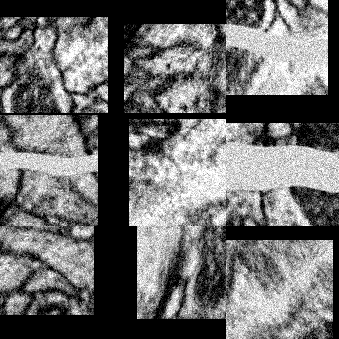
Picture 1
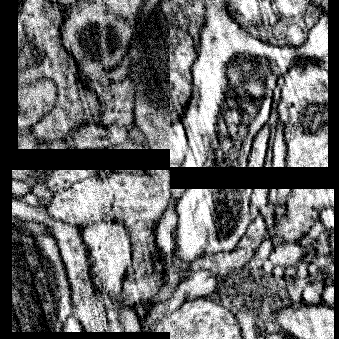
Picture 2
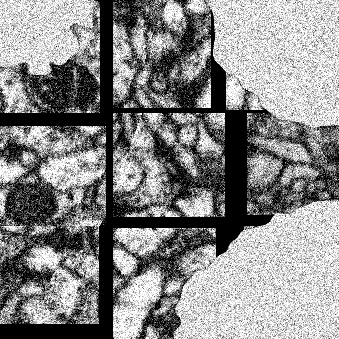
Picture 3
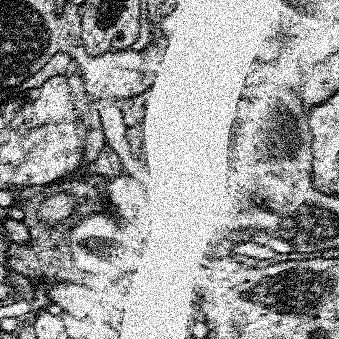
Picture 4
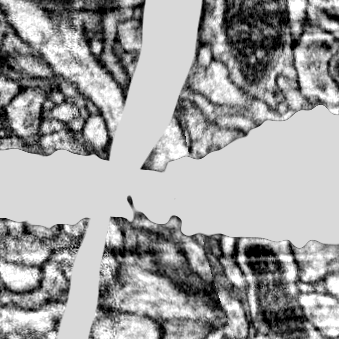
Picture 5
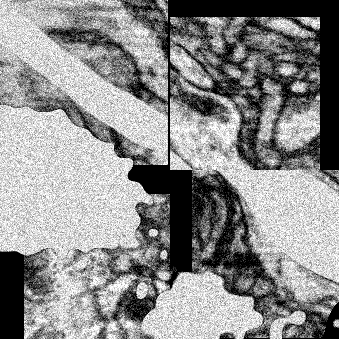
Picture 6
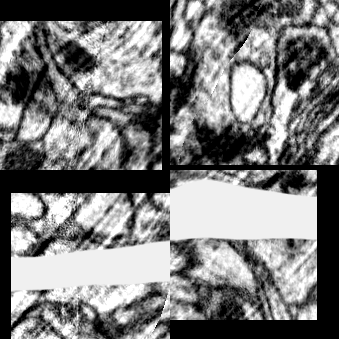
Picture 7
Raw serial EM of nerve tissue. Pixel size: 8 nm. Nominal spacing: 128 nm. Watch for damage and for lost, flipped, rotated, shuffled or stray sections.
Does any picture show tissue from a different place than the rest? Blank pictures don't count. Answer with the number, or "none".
none

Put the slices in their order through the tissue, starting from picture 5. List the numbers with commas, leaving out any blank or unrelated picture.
5, 1, 7, 3, 6, 2, 4

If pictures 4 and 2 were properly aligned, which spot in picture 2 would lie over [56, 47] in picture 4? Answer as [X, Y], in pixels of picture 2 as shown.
[30, 205]

